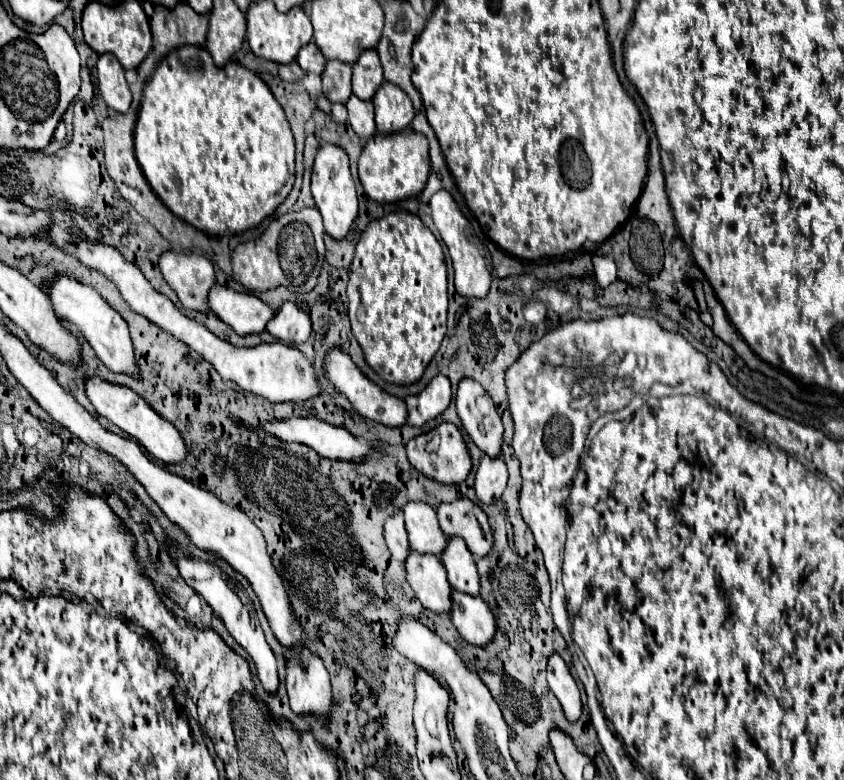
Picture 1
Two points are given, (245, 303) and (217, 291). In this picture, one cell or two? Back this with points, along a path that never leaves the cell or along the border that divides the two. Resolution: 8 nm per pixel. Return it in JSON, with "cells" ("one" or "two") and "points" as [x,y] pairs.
{"cells":"one","points":[[231,299]]}

